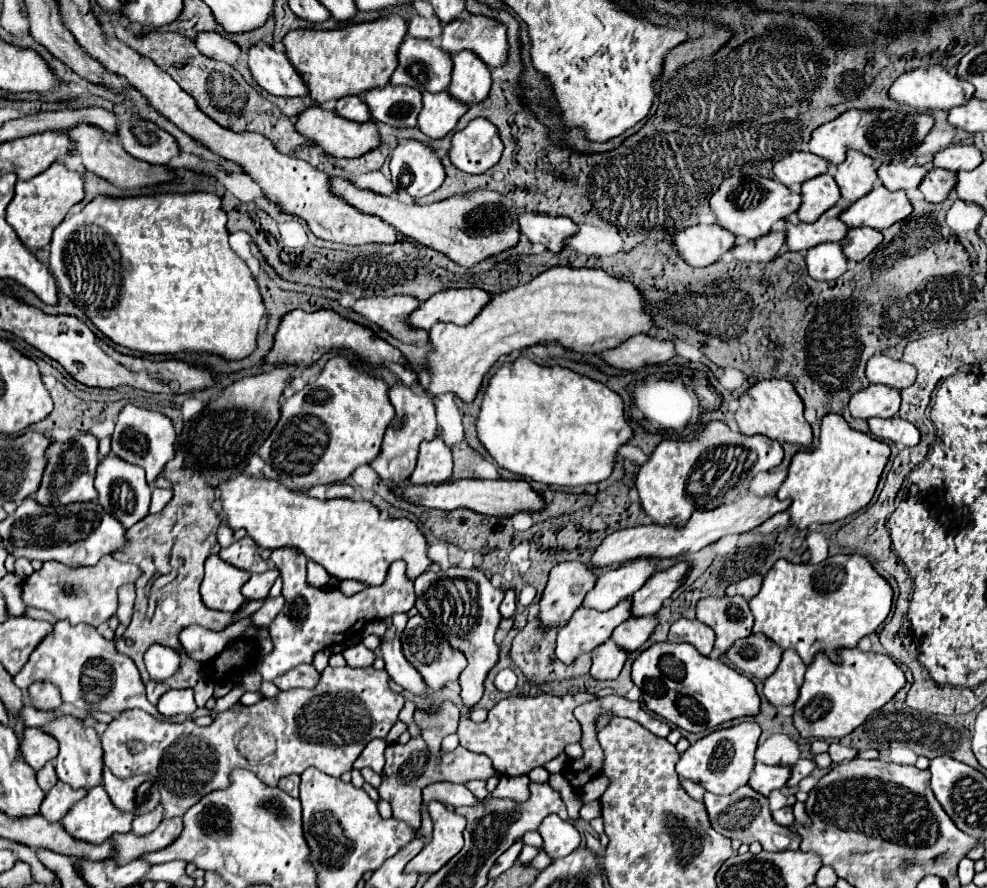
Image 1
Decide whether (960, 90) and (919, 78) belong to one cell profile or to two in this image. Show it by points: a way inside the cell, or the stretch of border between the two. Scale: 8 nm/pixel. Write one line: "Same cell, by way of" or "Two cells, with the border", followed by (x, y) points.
Same cell, by way of (939, 92)

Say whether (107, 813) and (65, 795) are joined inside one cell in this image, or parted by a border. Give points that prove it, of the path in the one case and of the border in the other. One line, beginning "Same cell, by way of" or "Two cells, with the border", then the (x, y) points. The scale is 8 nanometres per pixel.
Two cells, with the border (62, 822), (63, 818), (70, 812), (70, 809), (76, 803), (78, 803), (78, 801), (81, 801), (87, 795), (87, 790)

